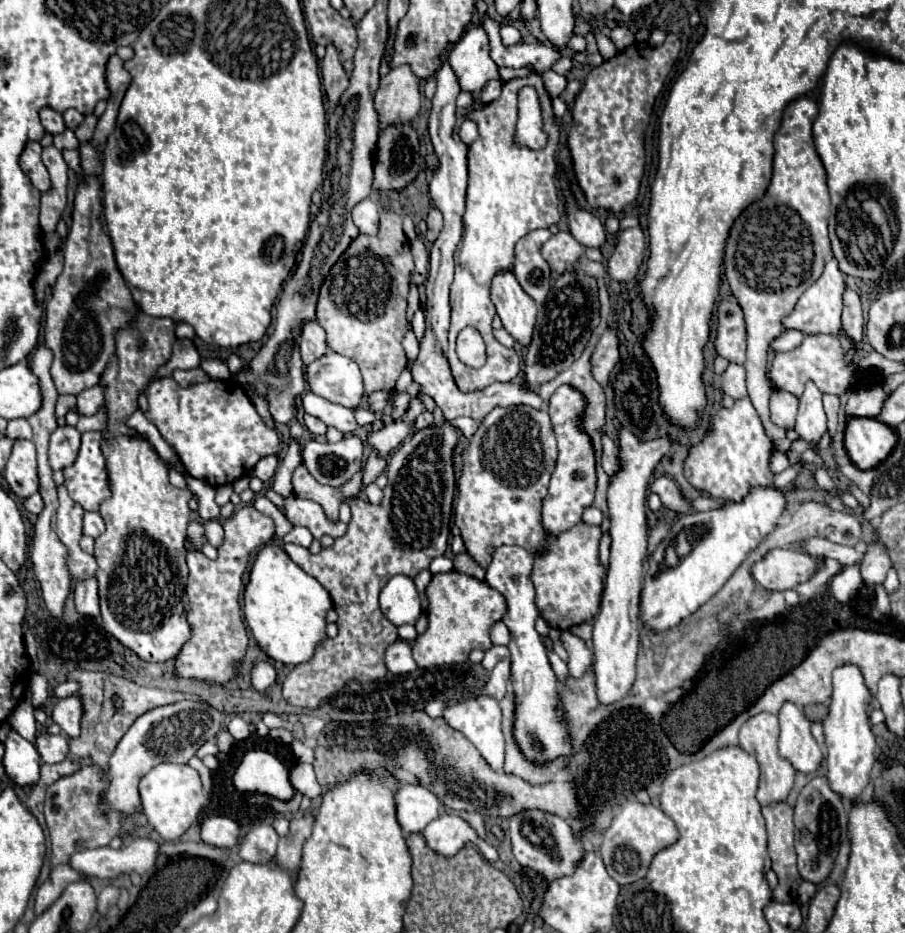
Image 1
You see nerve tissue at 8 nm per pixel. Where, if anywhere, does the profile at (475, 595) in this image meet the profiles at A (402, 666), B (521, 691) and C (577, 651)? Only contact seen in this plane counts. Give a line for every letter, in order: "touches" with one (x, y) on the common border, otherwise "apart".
A: touches (412, 656)
B: touches (500, 594)
C: apart

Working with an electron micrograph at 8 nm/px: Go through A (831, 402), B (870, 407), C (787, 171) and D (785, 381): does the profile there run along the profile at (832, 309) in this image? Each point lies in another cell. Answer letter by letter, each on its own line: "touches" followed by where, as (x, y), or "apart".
A: apart
B: apart
C: touches (802, 293)
D: touches (821, 333)

